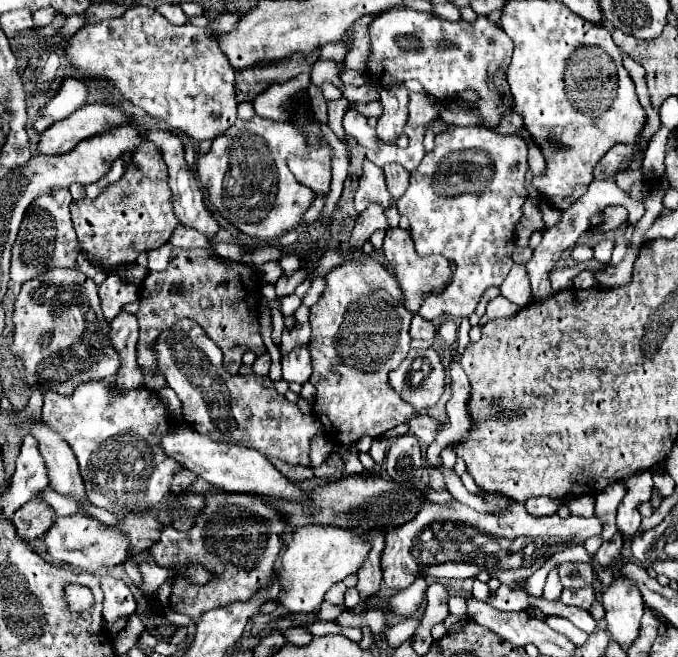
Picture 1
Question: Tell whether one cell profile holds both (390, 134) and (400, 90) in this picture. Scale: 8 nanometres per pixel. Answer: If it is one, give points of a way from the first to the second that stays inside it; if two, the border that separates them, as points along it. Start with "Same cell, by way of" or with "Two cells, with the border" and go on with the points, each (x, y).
Same cell, by way of (389, 123), (395, 118), (401, 108)

